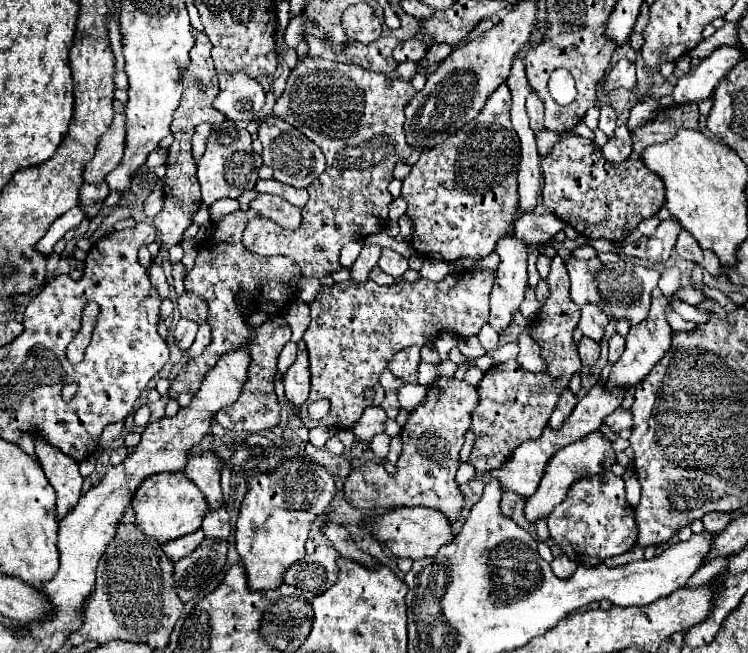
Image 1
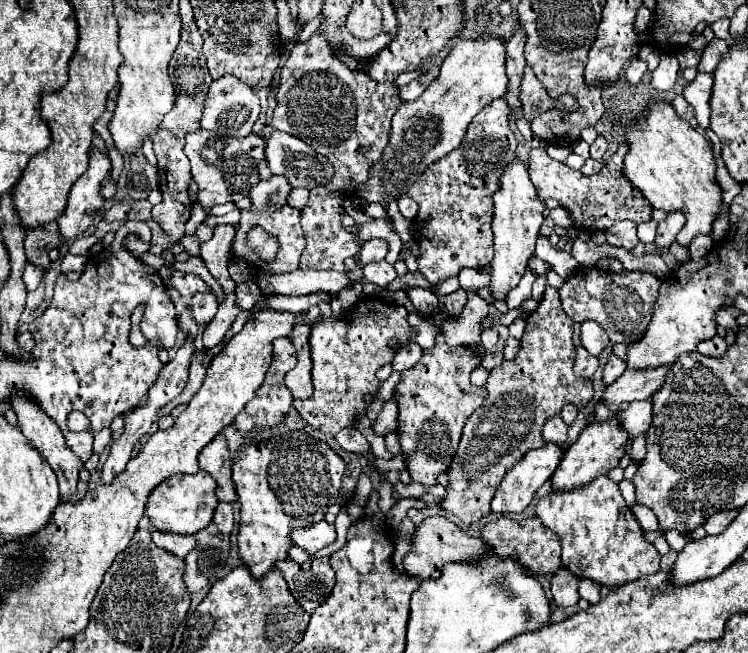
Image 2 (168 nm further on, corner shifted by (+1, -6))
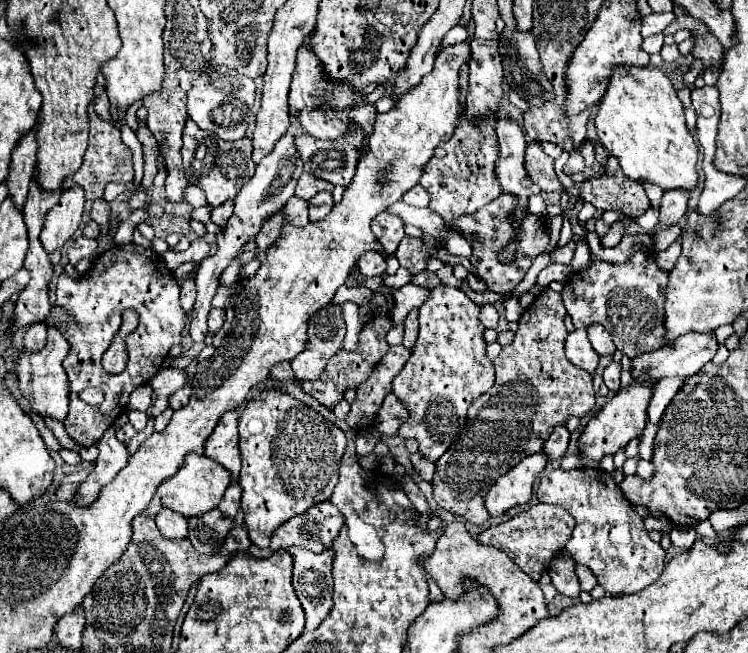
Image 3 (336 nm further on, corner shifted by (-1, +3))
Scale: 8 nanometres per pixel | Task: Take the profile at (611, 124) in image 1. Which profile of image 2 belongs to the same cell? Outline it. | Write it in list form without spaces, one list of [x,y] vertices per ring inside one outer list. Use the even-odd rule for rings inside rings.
[[[598,135],[598,139],[590,145],[590,157],[594,157],[594,159],[600,161],[606,151],[608,151],[608,141],[606,141],[606,137]]]

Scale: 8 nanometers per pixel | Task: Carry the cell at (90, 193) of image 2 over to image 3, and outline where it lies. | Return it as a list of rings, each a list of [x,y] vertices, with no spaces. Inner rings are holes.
[[[74,186],[62,192],[58,204],[46,214],[40,242],[48,254],[60,250],[76,232],[82,222],[84,212],[84,194],[80,186]]]

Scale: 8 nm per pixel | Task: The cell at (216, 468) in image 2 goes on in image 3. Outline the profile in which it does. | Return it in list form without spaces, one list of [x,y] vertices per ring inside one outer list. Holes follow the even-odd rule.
[[[228,410],[220,416],[220,422],[206,440],[206,456],[220,462],[232,474],[232,482],[238,482],[240,448],[238,448],[238,412]]]

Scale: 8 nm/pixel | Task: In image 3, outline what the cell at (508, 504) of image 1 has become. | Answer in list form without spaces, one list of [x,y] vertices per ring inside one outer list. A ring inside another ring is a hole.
[[[540,504],[540,512],[534,508],[532,518],[526,516],[516,516],[504,524],[492,526],[488,530],[484,530],[476,540],[480,544],[486,546],[494,546],[502,552],[506,552],[514,564],[518,564],[528,576],[532,576],[532,580],[538,580],[540,574],[550,566],[552,558],[564,550],[568,538],[572,536],[574,530],[574,518],[562,510],[560,506],[548,506],[548,504]]]

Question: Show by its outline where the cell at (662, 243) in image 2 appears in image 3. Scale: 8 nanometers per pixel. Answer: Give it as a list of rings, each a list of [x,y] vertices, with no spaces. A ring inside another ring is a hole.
[[[678,188],[678,190],[666,190],[660,200],[660,224],[664,226],[674,226],[682,220],[686,214],[686,202],[688,202],[688,192]]]

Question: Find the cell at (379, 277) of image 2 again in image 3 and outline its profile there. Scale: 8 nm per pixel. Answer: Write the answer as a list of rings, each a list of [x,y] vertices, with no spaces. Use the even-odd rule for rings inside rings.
[[[366,252],[358,258],[358,270],[362,276],[382,276],[384,270],[386,270],[386,260],[380,256],[380,254],[374,254],[374,252]]]

